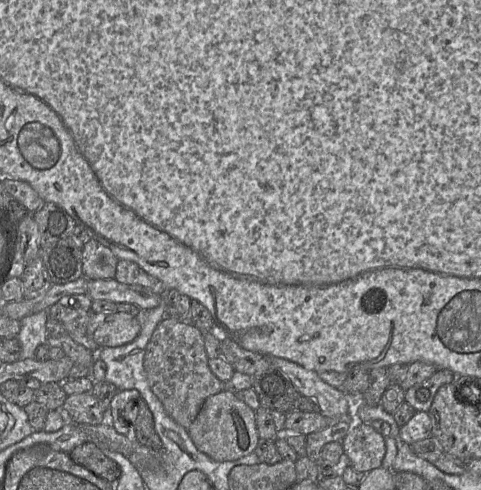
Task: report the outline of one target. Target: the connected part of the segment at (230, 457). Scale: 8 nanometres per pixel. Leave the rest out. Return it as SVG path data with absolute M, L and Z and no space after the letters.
M230 391L208 397L187 430L195 447L218 462L234 461L253 453L259 440L255 411Z

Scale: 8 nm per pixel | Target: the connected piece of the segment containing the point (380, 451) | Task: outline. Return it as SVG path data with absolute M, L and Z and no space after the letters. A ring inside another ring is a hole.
M369 423L354 424L342 440L345 463L356 471L368 473L382 467L386 453L385 437Z

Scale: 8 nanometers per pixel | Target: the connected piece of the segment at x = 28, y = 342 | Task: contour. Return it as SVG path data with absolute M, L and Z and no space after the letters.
M40 311L20 320L21 328L16 337L21 345L20 360L34 358L37 347L47 343L47 319L47 311Z

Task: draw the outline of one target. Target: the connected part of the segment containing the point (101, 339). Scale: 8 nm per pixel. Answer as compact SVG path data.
M92 313L88 323L88 334L100 348L118 347L132 342L141 329L137 317L128 313Z

